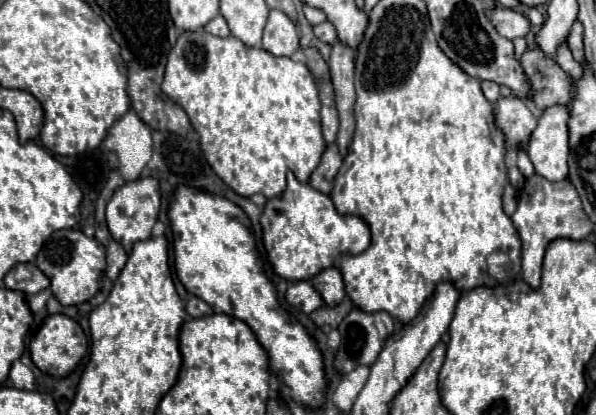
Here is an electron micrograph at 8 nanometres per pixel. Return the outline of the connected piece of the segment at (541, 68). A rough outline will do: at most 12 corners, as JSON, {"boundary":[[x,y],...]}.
{"boundary":[[539,47],[521,55],[539,109],[569,103],[571,77]]}

